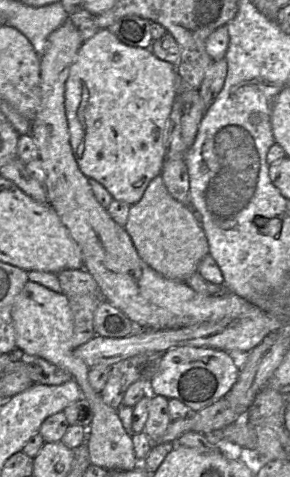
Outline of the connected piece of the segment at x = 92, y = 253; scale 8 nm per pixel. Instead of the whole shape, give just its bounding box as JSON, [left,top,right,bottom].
[31,19,262,330]

